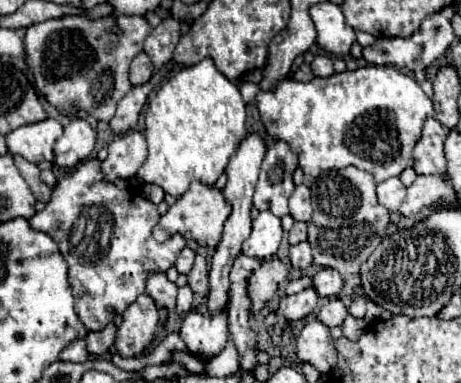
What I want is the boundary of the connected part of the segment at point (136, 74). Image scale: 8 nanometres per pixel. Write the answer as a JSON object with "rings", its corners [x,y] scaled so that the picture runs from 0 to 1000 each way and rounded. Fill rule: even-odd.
{"rings":[[[304,136],[282,172],[282,219],[308,225],[330,204],[330,193],[334,193],[334,172],[330,172],[325,151],[312,136]]]}

